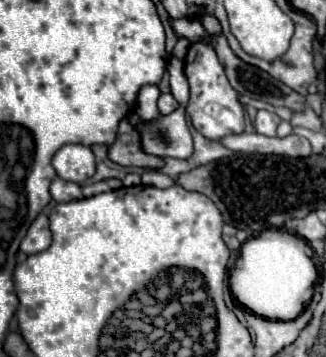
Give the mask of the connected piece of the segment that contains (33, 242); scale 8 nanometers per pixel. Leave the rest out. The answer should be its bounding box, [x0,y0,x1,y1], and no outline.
[21,215,51,255]

